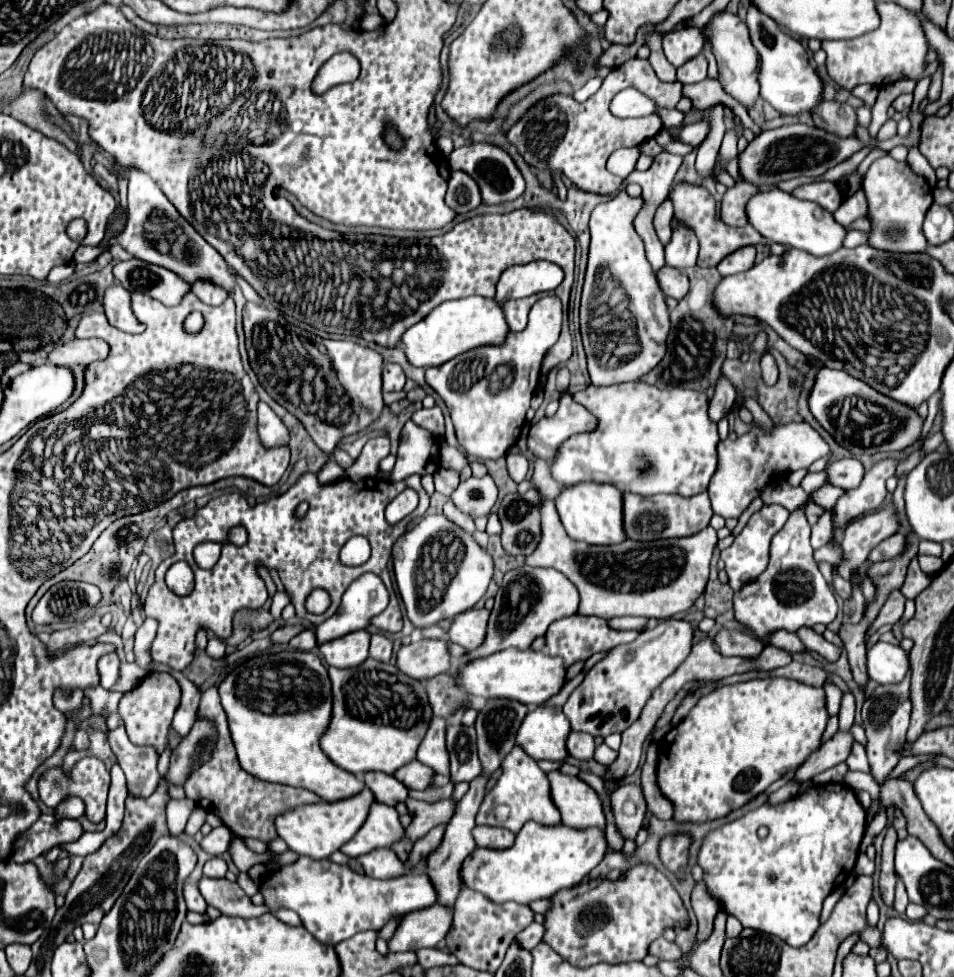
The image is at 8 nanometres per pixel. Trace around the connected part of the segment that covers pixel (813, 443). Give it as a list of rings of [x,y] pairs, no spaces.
[[[792,422],[786,426],[774,426],[772,434],[762,434],[758,428],[752,428],[748,434],[732,440],[722,440],[718,444],[718,468],[710,480],[708,494],[712,500],[714,514],[722,518],[738,518],[746,506],[760,496],[766,482],[772,482],[778,472],[790,468],[808,468],[814,460],[828,454],[828,442],[808,424]]]

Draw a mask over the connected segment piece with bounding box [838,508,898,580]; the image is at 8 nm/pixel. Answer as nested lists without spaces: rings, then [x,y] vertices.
[[[882,508],[862,518],[852,520],[844,528],[842,538],[842,562],[838,566],[838,574],[842,578],[850,578],[850,574],[868,558],[868,554],[888,536],[898,532],[898,520],[892,508]]]

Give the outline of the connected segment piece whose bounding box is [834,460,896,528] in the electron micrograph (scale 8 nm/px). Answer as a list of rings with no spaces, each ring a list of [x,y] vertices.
[[[882,460],[872,470],[866,470],[866,476],[862,484],[856,490],[848,490],[834,506],[834,524],[838,528],[844,528],[852,518],[866,514],[864,510],[876,510],[882,506],[886,498],[886,480],[894,476],[896,462],[894,460]]]

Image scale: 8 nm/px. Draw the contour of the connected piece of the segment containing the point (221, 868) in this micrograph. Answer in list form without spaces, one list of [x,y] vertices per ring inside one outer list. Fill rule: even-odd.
[[[214,856],[204,864],[206,878],[224,878],[226,876],[226,860],[222,856]]]

